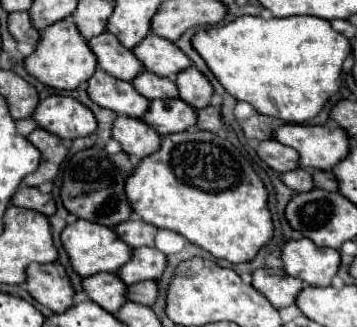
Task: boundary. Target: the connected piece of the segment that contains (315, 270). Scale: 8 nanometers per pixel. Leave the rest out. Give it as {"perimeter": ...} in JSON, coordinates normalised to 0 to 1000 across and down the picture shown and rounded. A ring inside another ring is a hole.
{"perimeter":[[[849,725],[832,737],[815,731],[787,755],[787,798],[804,841],[832,847],[871,878],[916,878],[927,872],[955,792],[950,768],[888,755]]]}

